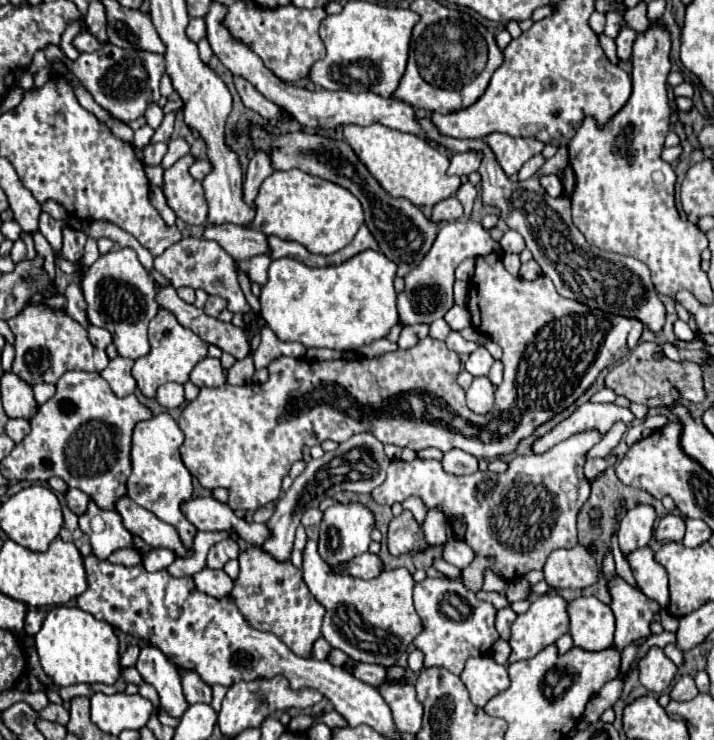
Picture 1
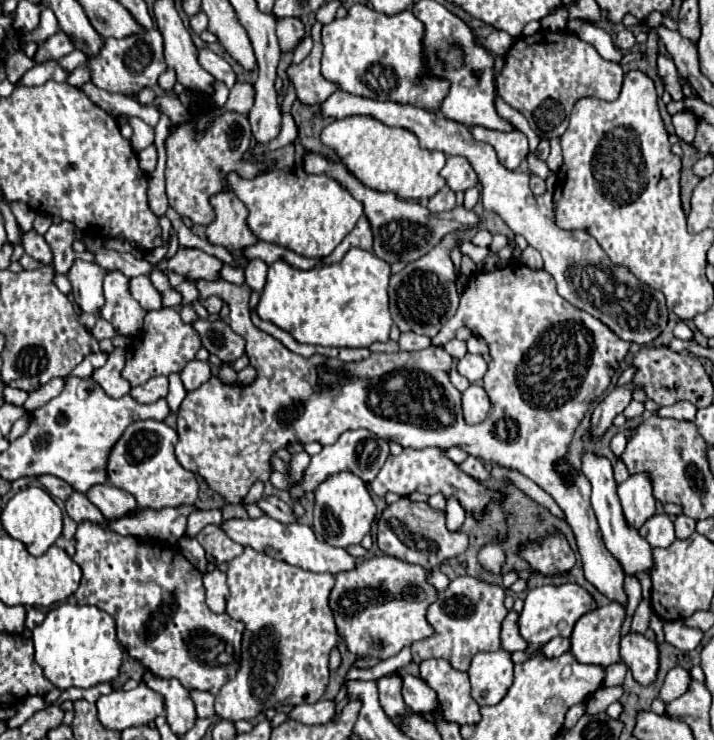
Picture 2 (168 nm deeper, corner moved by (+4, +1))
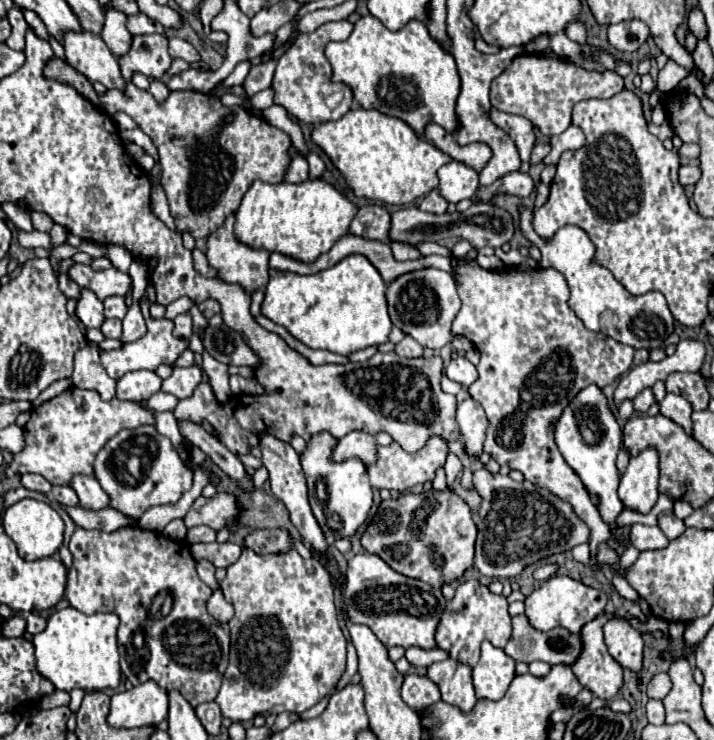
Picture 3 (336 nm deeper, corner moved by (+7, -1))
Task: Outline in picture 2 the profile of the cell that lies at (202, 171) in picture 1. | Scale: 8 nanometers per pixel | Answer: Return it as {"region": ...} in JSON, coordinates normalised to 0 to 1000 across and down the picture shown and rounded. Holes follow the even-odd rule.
{"region":[[[396,227],[396,230],[380,230],[354,243],[340,243],[329,235],[321,235],[321,246],[324,257],[349,284],[346,305],[352,308],[352,314],[363,324],[399,332],[427,349],[452,349],[464,343],[478,330],[478,324],[494,311],[497,300],[508,292],[508,276],[497,270],[475,246],[469,246],[469,241],[458,235],[444,238],[444,235],[430,235],[422,227]]]}

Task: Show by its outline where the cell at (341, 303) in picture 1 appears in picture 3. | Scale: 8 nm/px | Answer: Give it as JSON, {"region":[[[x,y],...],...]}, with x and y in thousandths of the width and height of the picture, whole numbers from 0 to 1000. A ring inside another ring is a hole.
{"region":[[[490,343],[471,359],[445,370],[420,373],[378,362],[367,427],[398,441],[431,470],[451,470],[479,481],[543,462],[549,435],[541,419],[541,381],[521,354],[507,343]]]}

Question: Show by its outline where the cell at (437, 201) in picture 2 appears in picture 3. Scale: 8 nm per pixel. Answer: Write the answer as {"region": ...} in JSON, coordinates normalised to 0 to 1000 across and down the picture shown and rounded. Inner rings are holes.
{"region":[[[605,257],[605,259],[591,270],[591,276],[588,276],[585,281],[594,284],[594,286],[605,286],[605,289],[622,289],[625,281],[627,281],[627,273],[616,265],[613,257]]]}

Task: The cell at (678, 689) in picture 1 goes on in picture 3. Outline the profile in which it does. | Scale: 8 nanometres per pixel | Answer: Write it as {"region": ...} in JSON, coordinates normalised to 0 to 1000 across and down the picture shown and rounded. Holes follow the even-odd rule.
{"region":[[[919,911],[910,924],[908,924],[908,943],[919,943],[919,946],[930,946],[936,941],[936,935],[941,932],[941,919],[936,911]]]}

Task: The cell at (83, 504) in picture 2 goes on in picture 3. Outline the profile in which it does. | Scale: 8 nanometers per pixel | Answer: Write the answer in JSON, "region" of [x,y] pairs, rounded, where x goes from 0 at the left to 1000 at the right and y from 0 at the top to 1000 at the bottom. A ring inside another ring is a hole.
{"region":[[[76,657],[73,659],[73,673],[84,678],[87,684],[109,684],[109,670],[98,657]]]}

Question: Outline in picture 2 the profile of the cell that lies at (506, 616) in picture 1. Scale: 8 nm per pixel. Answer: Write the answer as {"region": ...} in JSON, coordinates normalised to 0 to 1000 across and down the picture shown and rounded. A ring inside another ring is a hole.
{"region":[[[713,827],[710,835],[704,838],[704,849],[702,849],[702,873],[710,881],[721,881],[721,878],[738,878],[738,868],[732,868],[727,849],[724,849],[724,827]]]}

